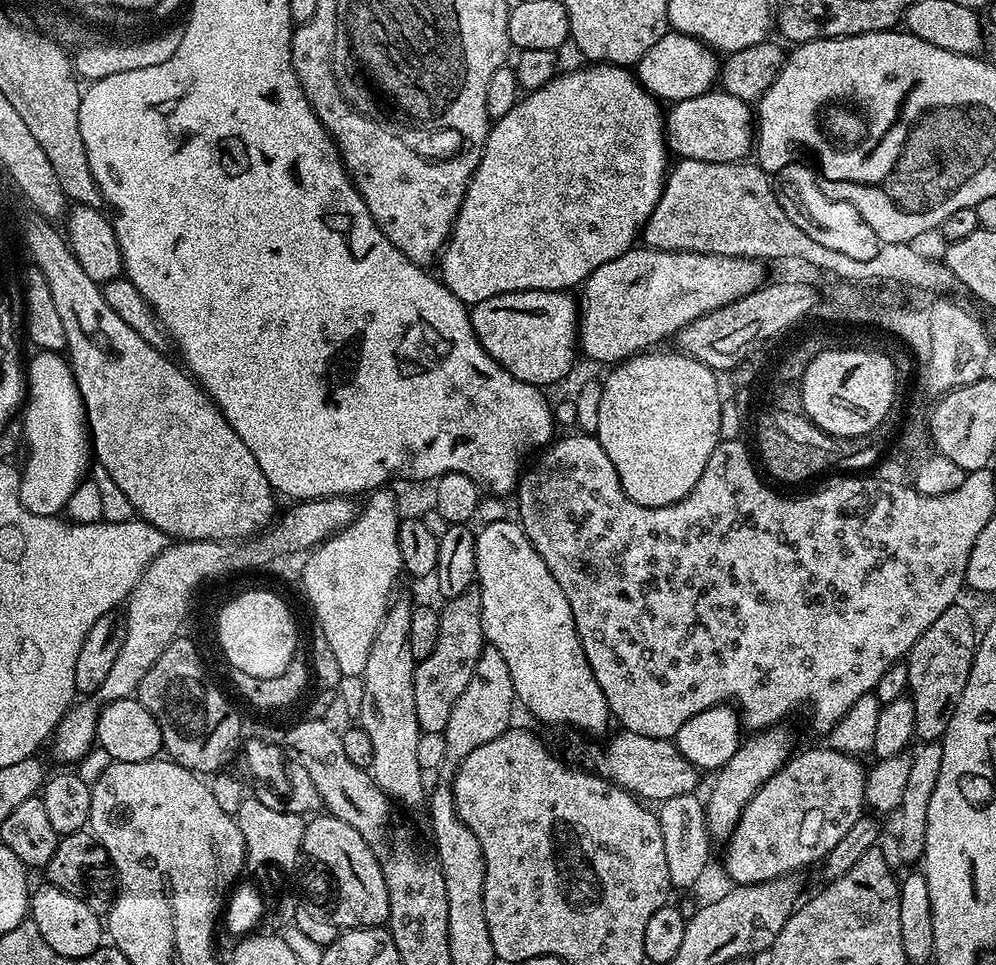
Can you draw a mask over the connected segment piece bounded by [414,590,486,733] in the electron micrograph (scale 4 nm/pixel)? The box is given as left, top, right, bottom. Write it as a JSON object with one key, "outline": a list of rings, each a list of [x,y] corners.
{"outline":[[[469,590],[458,594],[458,598],[444,600],[439,609],[438,643],[433,653],[419,661],[414,674],[414,711],[418,713],[418,726],[421,732],[444,732],[454,702],[462,698],[462,690],[470,683],[470,674],[478,666],[478,658],[486,647],[482,630],[482,602],[480,593]]]}

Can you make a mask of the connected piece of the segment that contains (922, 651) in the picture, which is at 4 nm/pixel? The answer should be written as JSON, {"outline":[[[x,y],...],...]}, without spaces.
{"outline":[[[963,603],[952,604],[914,642],[908,652],[908,691],[907,695],[914,702],[914,726],[916,736],[921,741],[943,741],[946,726],[950,726],[950,718],[954,718],[954,710],[958,710],[958,701],[962,699],[962,690],[966,690],[972,660],[976,656],[978,628],[972,616],[962,606]]]}

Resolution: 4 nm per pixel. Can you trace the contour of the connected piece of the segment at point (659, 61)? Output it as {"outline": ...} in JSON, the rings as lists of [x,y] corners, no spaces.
{"outline":[[[669,30],[665,36],[658,38],[658,42],[654,42],[654,46],[650,46],[650,50],[646,50],[646,54],[642,54],[639,64],[635,65],[634,75],[651,96],[661,102],[677,104],[686,98],[698,98],[698,94],[713,91],[720,66],[717,53],[707,44]]]}

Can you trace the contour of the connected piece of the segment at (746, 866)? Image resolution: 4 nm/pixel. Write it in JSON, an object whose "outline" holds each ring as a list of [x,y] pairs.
{"outline":[[[827,746],[821,748],[808,748],[805,752],[797,751],[795,755],[789,758],[783,766],[770,777],[770,779],[762,785],[756,792],[754,798],[750,800],[747,806],[742,810],[740,820],[734,826],[734,830],[728,835],[724,848],[724,872],[732,879],[733,885],[738,884],[761,884],[767,880],[776,880],[779,876],[791,876],[799,873],[799,868],[808,868],[811,864],[819,865],[824,857],[830,854],[830,850],[834,850],[834,846],[838,846],[838,842],[842,842],[843,836],[850,831],[850,826],[854,826],[854,822],[858,822],[860,816],[865,815],[866,805],[864,803],[864,778],[866,775],[865,765],[860,765],[861,761],[854,756],[847,756],[845,752],[839,752]]]}

